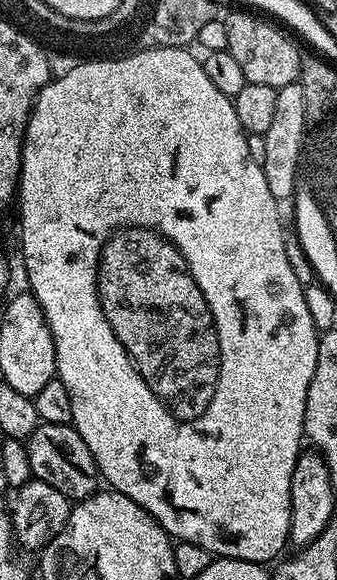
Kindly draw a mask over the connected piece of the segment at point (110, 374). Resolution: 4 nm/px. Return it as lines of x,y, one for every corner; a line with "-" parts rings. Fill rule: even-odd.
157,45
148,52
137,51
137,57
130,58
130,62
82,66
82,70
74,70
74,74
62,70
38,93
22,141
22,171
18,177
16,191
18,218
22,221
22,262
26,265
26,278
30,281
29,293
38,299
48,328
52,332
56,352
56,376
64,384
64,388
68,388
68,397
72,399
72,425
84,440
84,444
88,444
88,452
92,452
105,485
111,490
119,490
121,494
128,496
128,500
136,500
140,508
148,511
166,529
171,539
200,544
200,548
207,550
211,556
270,564
282,549
287,549
290,540
292,468
296,468
298,455
304,450
304,412
308,400
308,384
312,384
312,376
316,372
320,330
314,327
314,314
306,303
307,291
300,284
300,280
296,280
296,272
292,272
292,264
288,264
288,255
284,252
283,211
279,209
279,201
271,197
262,166
256,164
256,160
252,160
251,154
248,153
247,133
243,130
240,120
236,120
234,103
228,96
224,96
224,92
220,92
220,88
216,88
216,84
212,84
212,80
208,80
201,61
197,57
194,59
188,51
190,50
176,46

